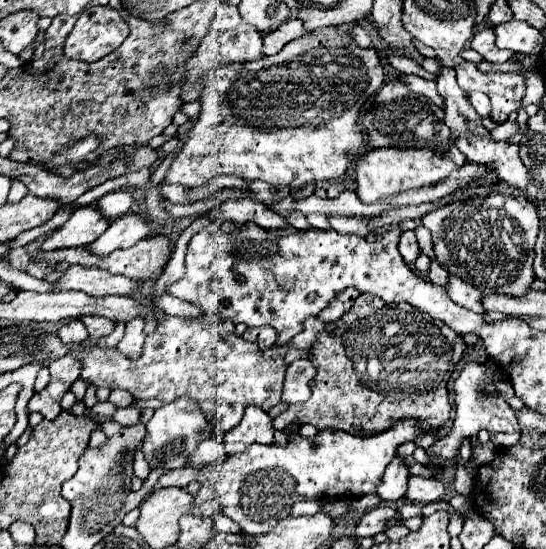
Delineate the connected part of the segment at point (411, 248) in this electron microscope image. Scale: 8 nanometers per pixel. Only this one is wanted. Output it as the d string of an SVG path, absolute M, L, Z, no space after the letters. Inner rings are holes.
M404 231L402 233L398 249L400 249L400 253L402 253L406 263L414 263L416 261L416 257L418 257L418 241L416 241L414 231Z

